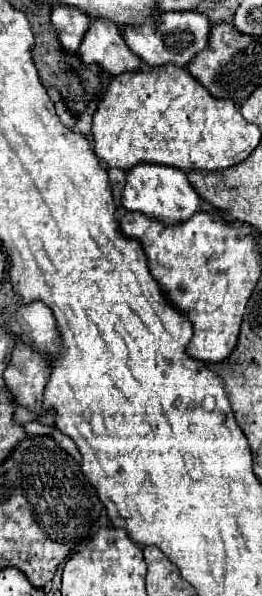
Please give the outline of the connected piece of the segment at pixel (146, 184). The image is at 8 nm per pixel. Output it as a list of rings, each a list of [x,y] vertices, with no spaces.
[[[137,163],[133,169],[125,171],[125,185],[121,193],[121,203],[127,211],[139,211],[143,215],[155,217],[165,221],[167,225],[179,223],[189,219],[199,211],[199,195],[191,187],[185,171],[173,169],[167,165],[151,165],[151,163]]]

